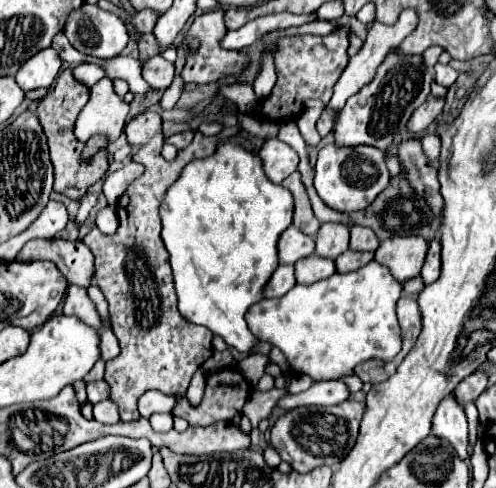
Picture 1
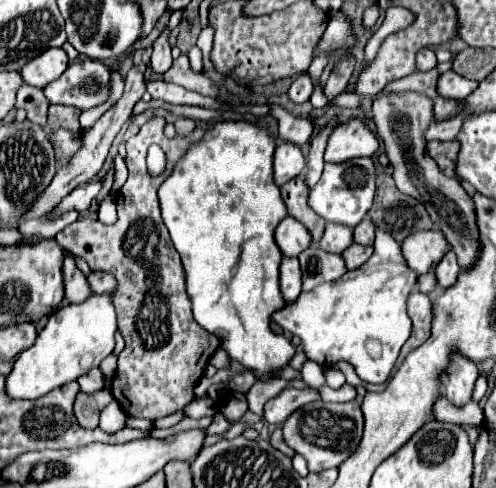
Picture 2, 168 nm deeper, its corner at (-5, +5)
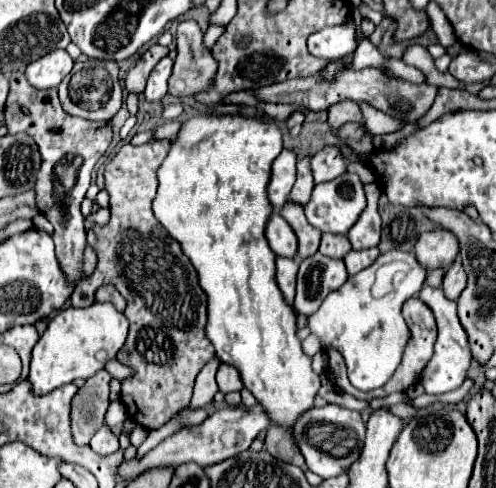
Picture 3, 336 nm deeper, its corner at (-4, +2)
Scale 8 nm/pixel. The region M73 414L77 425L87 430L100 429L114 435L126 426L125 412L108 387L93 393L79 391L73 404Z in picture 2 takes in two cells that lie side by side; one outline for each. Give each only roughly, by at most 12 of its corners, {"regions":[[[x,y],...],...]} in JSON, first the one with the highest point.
{"regions":[[[108,387],[79,391],[73,404],[77,425],[98,429],[101,412],[113,400]],[[117,400],[101,412],[98,429],[110,435],[125,427],[126,415]]]}

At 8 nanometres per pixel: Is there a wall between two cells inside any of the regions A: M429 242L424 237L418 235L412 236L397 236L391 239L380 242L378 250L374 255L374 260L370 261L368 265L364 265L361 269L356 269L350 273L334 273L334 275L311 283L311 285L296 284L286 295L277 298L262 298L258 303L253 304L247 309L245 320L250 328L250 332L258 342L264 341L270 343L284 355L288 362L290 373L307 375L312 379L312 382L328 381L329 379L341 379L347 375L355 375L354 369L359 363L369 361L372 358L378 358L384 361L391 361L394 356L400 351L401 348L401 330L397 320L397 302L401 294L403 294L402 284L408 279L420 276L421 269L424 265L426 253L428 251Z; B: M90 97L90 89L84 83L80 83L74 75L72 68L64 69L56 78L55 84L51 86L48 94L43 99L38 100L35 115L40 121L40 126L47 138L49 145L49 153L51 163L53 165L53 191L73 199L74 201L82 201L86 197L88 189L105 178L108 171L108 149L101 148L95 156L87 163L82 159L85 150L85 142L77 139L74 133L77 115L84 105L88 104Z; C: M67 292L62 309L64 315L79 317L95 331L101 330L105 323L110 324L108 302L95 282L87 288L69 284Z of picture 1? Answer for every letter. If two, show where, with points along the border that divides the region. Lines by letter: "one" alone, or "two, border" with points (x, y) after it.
A: two, border (374, 260), (383, 264), (400, 283)
B: one
C: two, border (86, 288), (85, 291), (97, 310), (102, 324)

